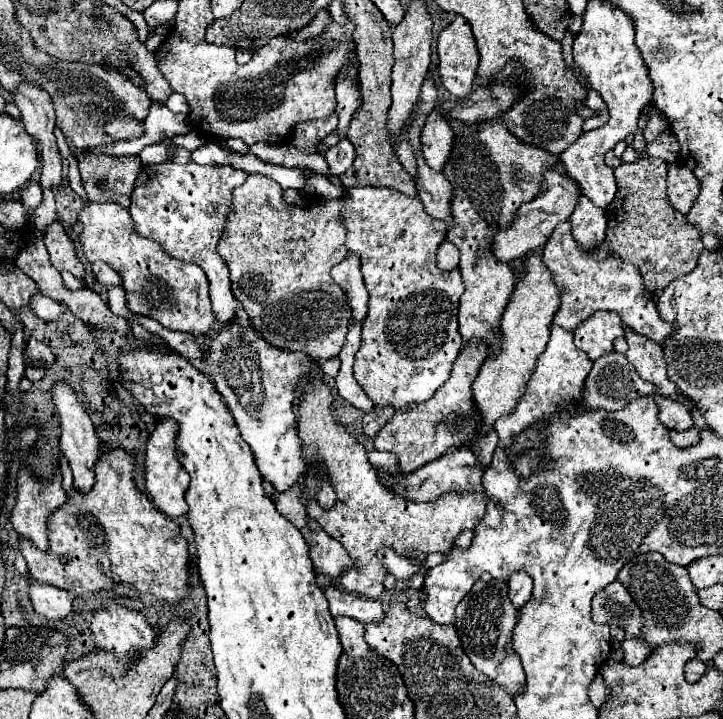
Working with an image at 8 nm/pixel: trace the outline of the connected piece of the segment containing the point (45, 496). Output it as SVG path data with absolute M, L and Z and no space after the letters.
M25 468L19 470L19 486L17 486L17 504L13 508L11 514L11 522L13 522L13 530L17 534L19 540L29 540L33 542L39 550L47 550L49 548L49 538L47 538L47 518L57 510L57 506L63 506L67 500L67 494L61 488L61 476L55 476L55 480L51 484L43 484L35 478L31 478L27 474Z

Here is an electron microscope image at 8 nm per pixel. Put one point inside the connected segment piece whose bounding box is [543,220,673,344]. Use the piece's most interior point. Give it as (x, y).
(586, 285)

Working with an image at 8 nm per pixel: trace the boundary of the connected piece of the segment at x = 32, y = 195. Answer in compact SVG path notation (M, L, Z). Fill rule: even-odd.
M27 184L23 188L23 204L31 210L35 210L41 204L43 196L41 196L41 186L39 184Z

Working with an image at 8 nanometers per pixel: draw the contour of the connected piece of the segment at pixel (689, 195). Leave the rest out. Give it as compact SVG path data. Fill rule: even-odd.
M675 162L669 164L669 188L667 188L669 202L675 210L681 214L687 214L693 206L693 198L697 198L697 180L693 178L693 172Z

